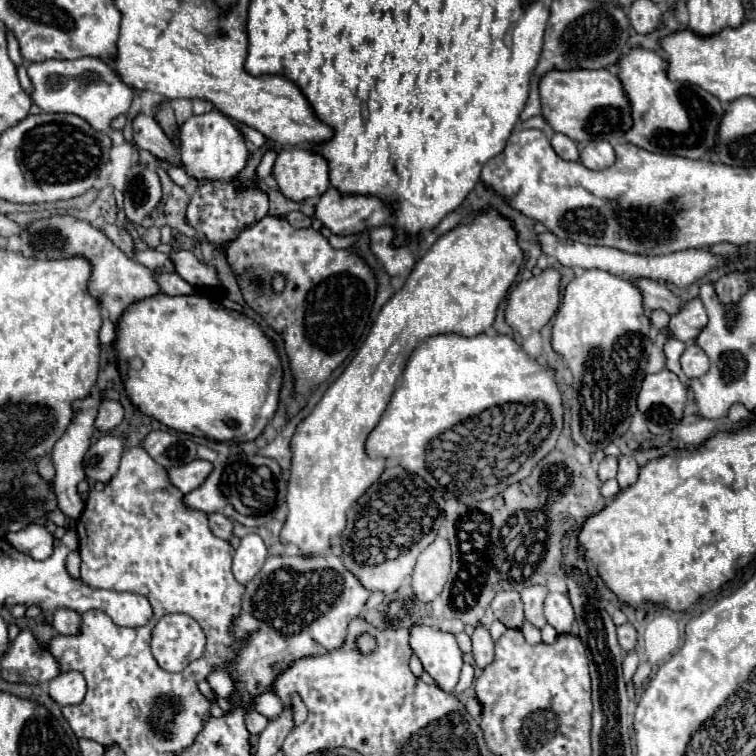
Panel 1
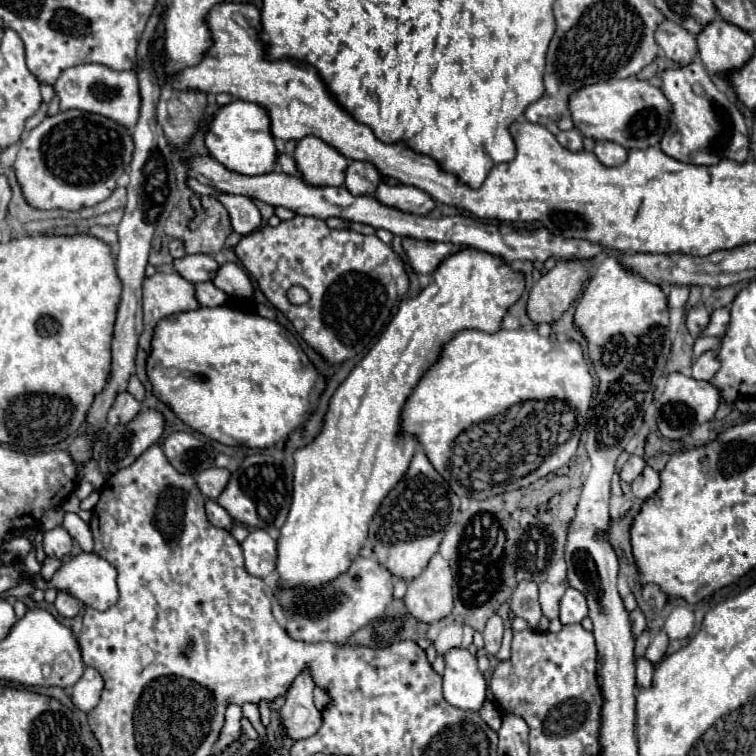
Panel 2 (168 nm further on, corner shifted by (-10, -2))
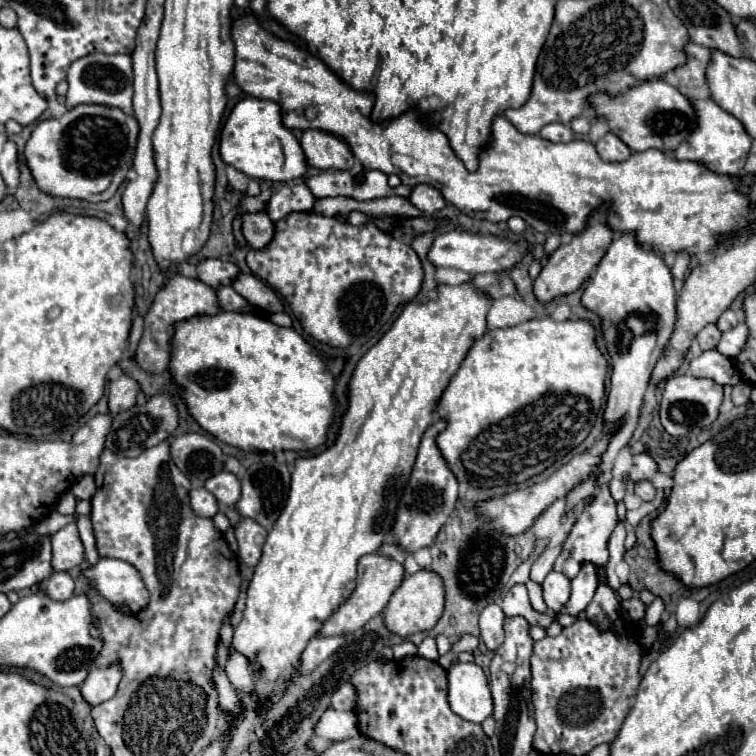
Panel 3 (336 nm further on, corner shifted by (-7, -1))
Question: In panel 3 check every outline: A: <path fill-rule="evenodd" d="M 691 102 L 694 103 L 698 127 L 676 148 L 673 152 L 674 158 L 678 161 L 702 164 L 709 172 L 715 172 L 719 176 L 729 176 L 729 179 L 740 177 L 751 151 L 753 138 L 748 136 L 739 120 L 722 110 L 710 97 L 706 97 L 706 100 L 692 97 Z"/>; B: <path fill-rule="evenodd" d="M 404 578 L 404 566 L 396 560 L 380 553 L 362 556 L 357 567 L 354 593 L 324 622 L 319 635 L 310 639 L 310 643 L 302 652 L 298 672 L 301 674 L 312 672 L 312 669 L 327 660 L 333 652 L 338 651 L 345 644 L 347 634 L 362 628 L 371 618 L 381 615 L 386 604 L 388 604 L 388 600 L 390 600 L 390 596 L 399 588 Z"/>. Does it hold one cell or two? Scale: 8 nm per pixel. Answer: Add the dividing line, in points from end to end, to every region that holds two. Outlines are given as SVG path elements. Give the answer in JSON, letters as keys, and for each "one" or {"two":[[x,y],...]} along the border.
{"A":"one","B":{"two":[[319,635],[335,635],[340,633],[346,635]]}}

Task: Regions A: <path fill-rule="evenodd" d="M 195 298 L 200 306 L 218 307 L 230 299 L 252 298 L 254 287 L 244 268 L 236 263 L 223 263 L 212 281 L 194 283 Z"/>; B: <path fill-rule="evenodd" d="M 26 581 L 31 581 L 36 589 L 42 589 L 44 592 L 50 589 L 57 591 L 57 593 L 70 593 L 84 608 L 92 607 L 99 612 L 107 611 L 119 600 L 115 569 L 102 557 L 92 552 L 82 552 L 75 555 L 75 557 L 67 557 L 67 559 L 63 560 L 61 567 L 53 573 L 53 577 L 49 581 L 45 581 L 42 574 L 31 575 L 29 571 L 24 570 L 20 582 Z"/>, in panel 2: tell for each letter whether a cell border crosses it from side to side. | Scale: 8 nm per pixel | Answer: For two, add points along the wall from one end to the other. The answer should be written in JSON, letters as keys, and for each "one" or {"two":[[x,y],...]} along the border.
{"A":{"two":[[211,282],[220,288],[229,299]]},"B":"one"}

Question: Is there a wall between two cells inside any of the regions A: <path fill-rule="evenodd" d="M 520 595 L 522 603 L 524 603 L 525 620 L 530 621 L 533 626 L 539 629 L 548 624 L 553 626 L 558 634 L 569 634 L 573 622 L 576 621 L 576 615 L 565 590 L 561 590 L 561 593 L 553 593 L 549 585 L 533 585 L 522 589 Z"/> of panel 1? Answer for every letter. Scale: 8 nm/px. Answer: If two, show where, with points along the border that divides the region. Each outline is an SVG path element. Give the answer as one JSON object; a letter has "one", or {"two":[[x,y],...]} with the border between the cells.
{"A":{"two":[[550,590],[543,602],[543,613],[547,623]]}}

